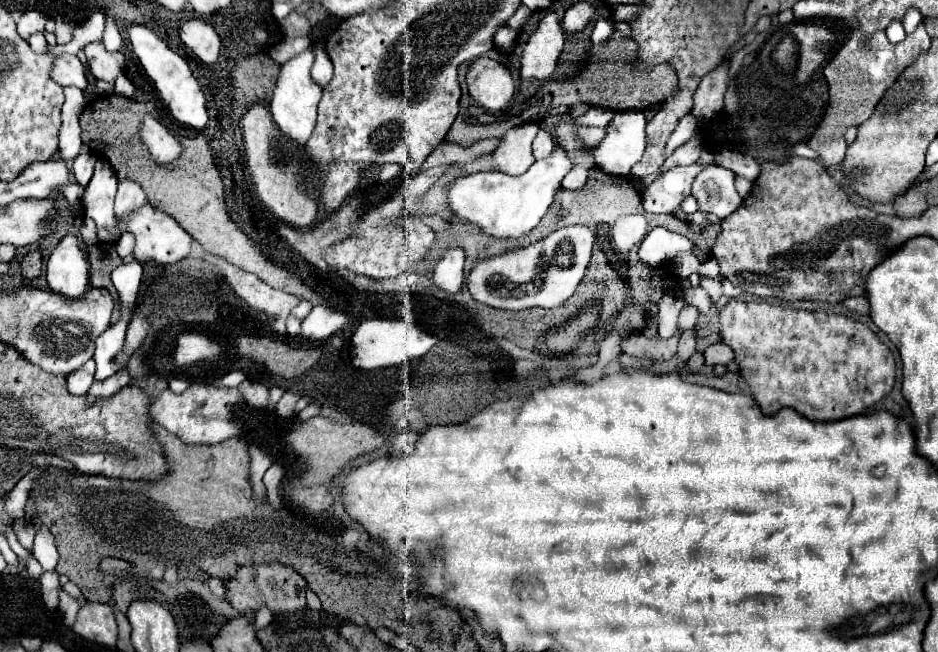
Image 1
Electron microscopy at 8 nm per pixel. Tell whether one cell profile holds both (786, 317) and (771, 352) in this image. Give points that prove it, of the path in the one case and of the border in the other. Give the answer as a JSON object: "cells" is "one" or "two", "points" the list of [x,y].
{"cells":"one","points":[[785,335],[777,346],[767,346]]}

